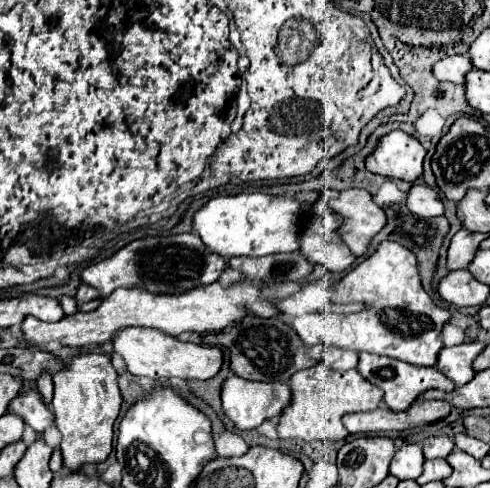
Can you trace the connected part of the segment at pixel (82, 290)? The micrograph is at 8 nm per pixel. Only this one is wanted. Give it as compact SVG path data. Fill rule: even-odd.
M82 283L80 287L78 287L78 291L76 291L76 303L78 305L82 305L82 303L86 303L86 301L92 301L92 299L98 299L100 295L98 295L98 291L94 289L94 287L88 287L86 283Z

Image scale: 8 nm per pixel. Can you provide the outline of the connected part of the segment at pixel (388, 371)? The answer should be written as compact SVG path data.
M360 353L360 363L358 363L358 373L370 381L372 385L380 387L384 391L384 403L392 411L404 411L410 407L410 403L426 389L440 389L440 391L452 391L454 383L442 375L436 367L416 367L410 363L404 363L400 359L384 357L384 355L370 355L370 353Z

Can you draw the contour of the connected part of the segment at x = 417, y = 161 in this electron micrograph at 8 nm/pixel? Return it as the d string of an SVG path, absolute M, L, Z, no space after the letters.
M404 131L384 135L376 149L366 157L366 169L384 177L416 181L422 175L422 161L426 149L418 139Z

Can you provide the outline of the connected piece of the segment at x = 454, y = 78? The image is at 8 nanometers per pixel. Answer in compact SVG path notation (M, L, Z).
M452 55L444 57L434 63L432 73L438 81L452 81L452 83L464 83L464 75L472 69L472 63L468 55Z

